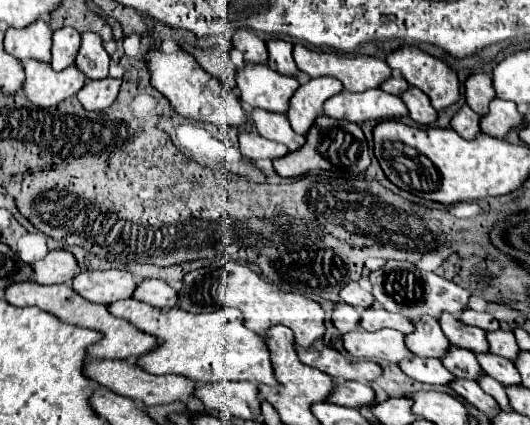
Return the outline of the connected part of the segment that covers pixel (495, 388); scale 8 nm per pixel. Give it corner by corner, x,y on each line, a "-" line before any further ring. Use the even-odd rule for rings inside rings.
482,373
482,375
478,377
478,385
480,385
488,395
492,395
492,397
498,401
498,405
502,405
504,409
508,409
508,407
510,407
510,405
508,405
508,397
506,397
504,387
502,387
494,377
490,377
490,375

